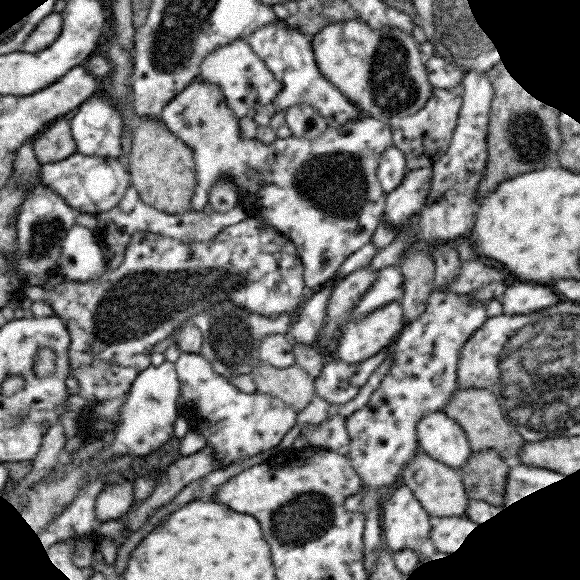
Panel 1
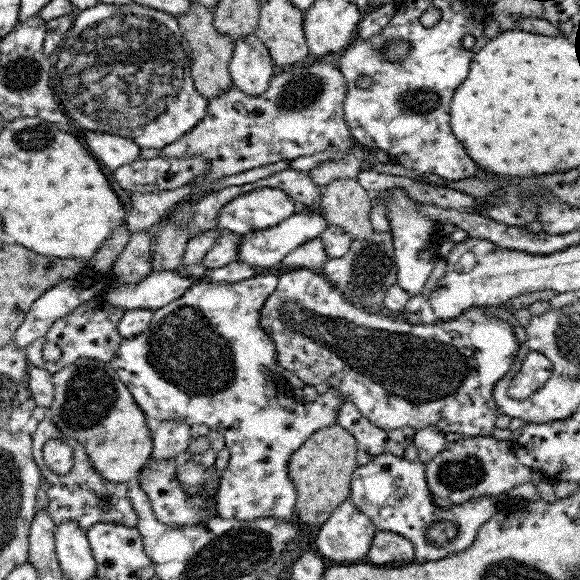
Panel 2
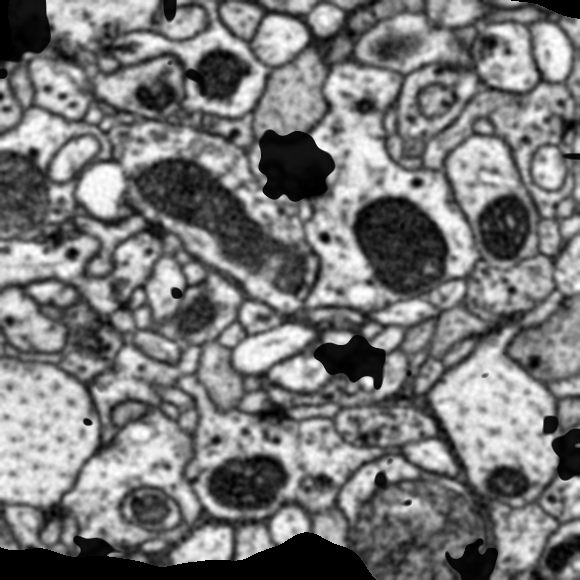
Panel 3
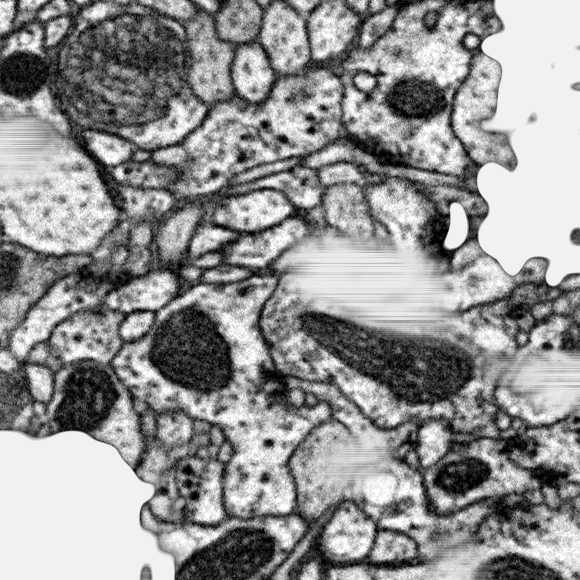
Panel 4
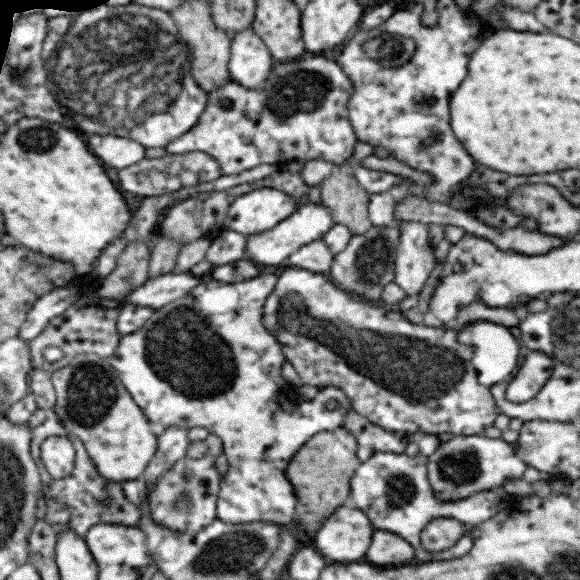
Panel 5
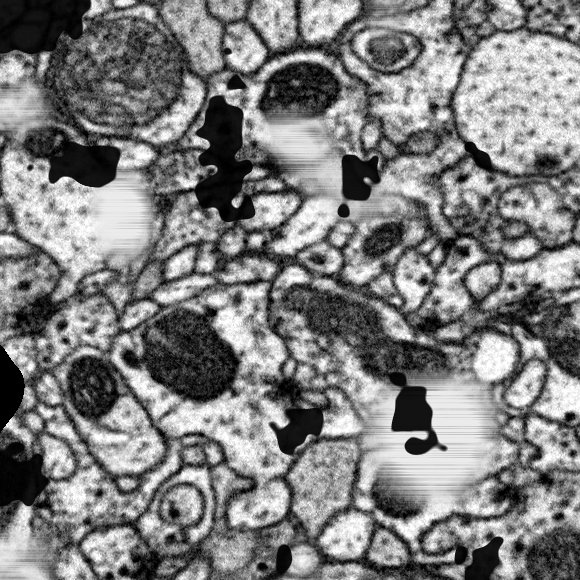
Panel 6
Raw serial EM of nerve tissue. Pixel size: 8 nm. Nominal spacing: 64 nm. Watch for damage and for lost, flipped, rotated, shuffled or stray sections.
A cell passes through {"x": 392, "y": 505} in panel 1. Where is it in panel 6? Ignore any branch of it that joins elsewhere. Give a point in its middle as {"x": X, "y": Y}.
{"x": 326, "y": 8}

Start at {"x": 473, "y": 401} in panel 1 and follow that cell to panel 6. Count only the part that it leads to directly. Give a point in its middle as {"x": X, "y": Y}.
{"x": 185, "y": 12}

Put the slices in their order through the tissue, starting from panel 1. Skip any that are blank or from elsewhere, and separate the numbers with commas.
1, 4, 2, 5, 3, 6

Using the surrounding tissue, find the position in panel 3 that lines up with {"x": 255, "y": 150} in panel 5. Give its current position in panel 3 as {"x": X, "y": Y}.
{"x": 299, "y": 434}

